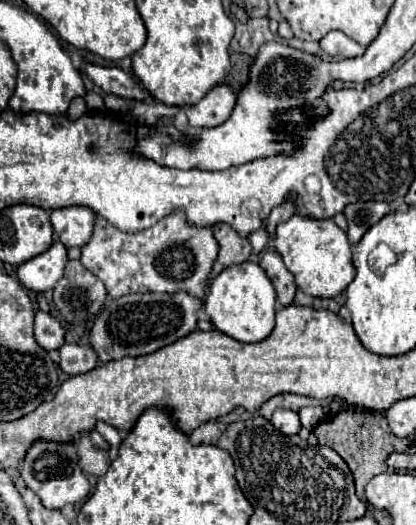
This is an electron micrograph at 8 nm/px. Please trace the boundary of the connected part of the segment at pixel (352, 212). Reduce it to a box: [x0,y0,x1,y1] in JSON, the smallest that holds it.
[344,202,390,244]

